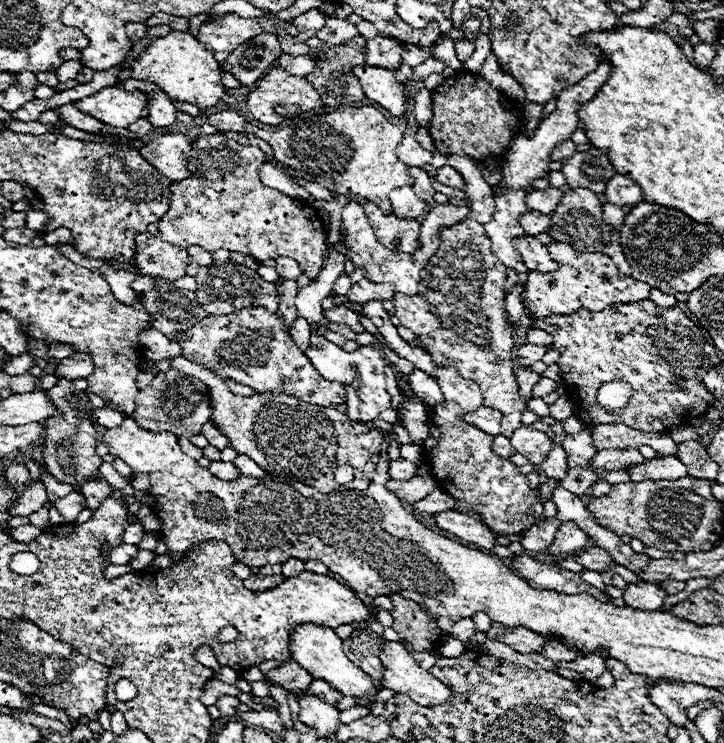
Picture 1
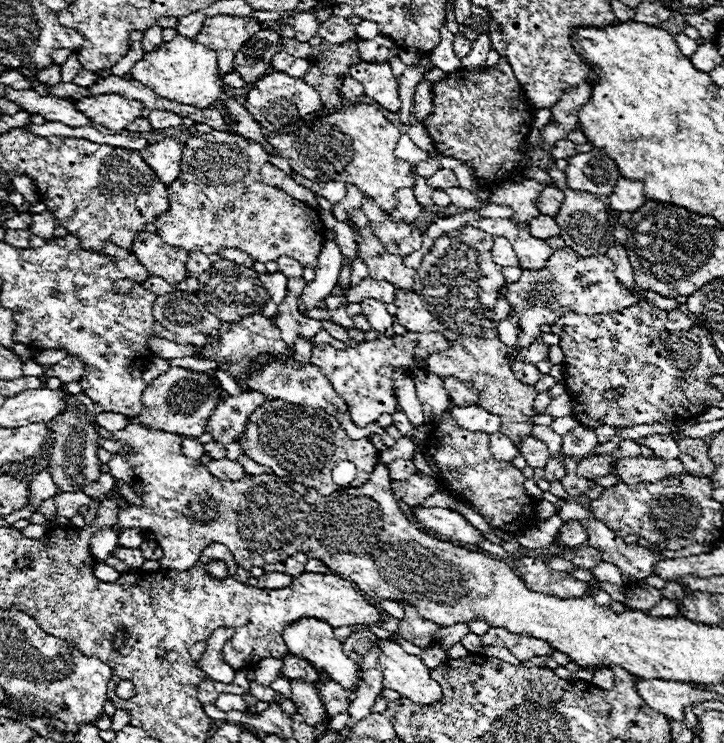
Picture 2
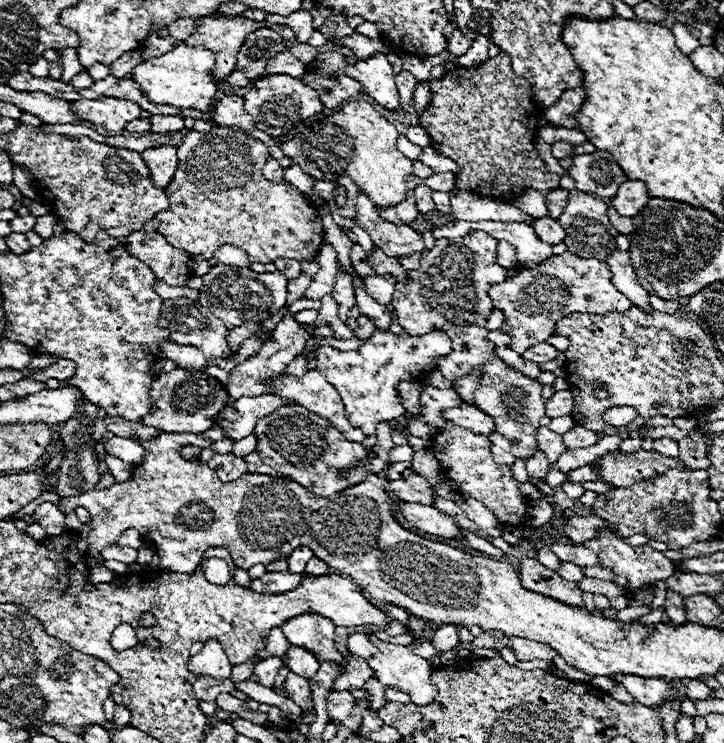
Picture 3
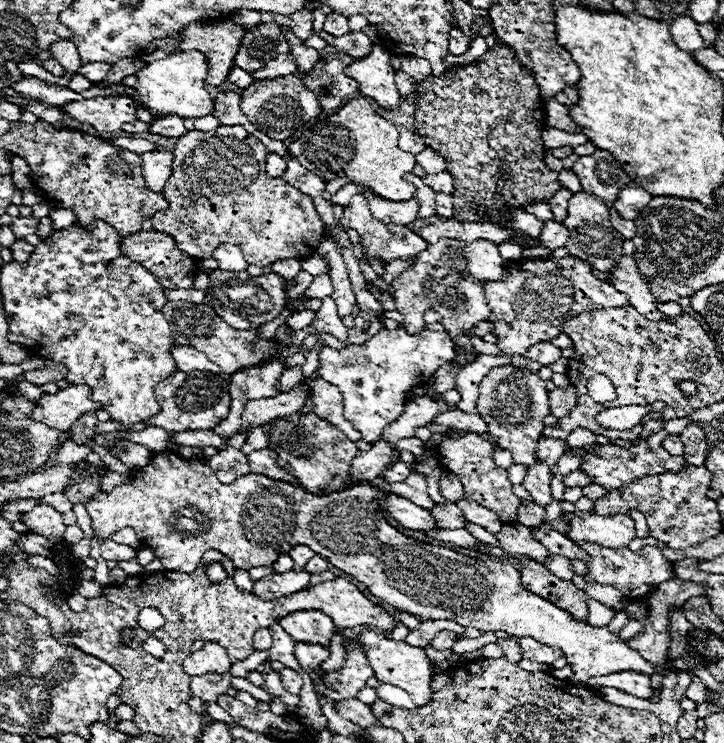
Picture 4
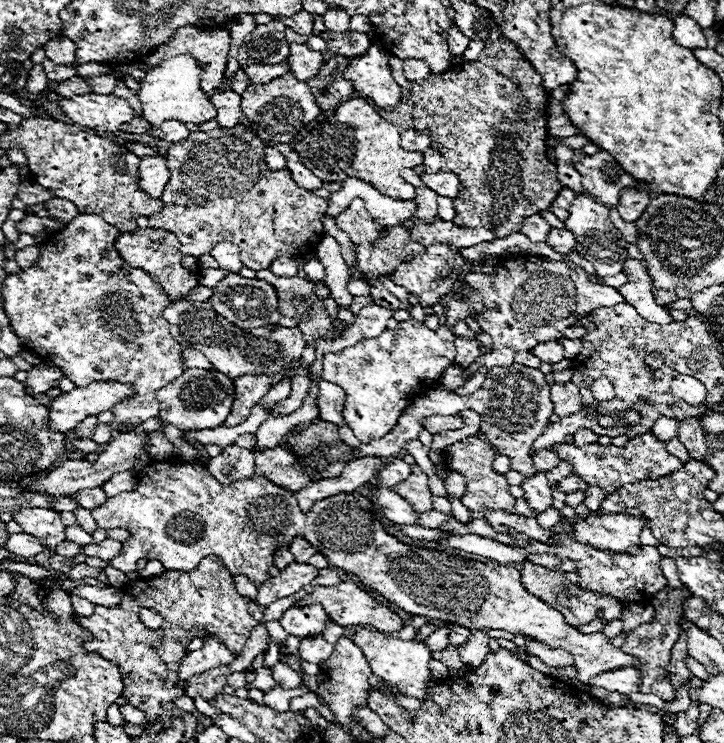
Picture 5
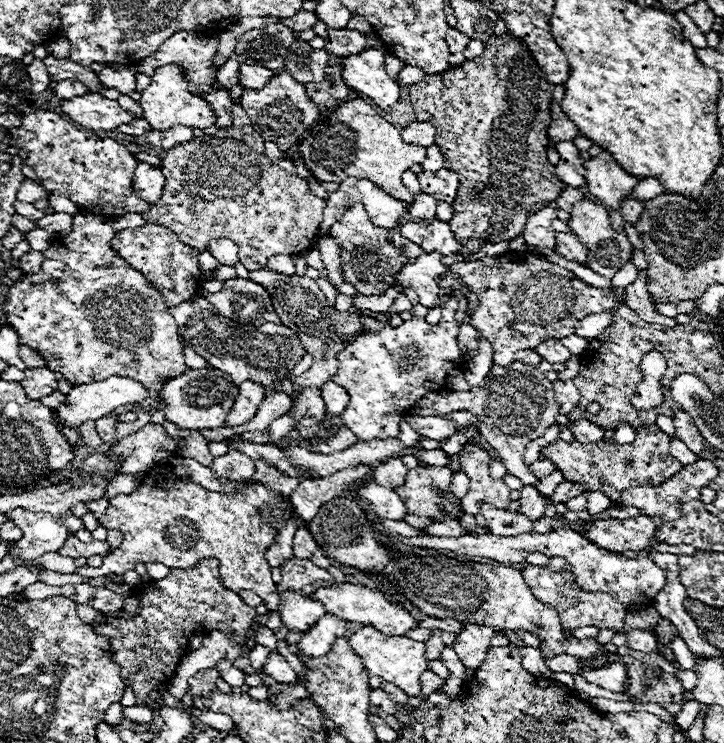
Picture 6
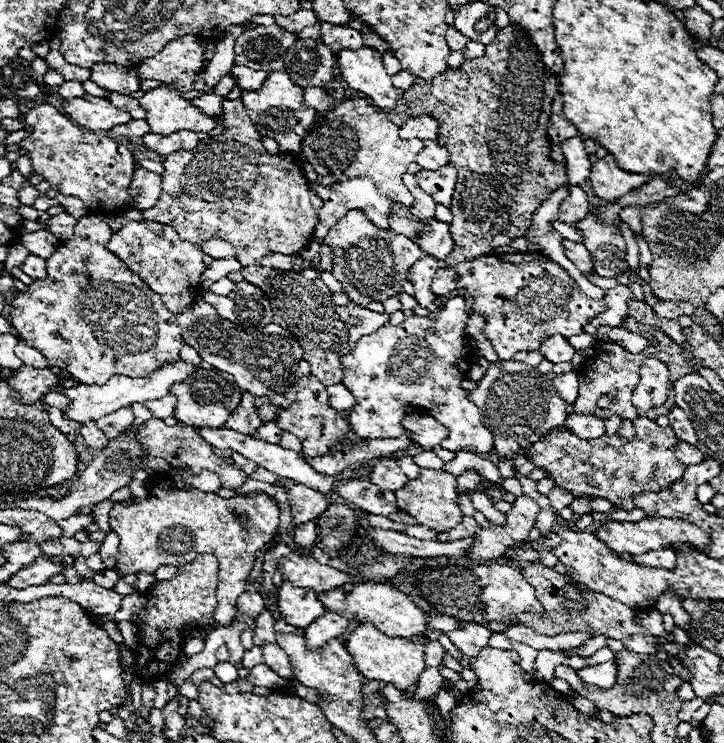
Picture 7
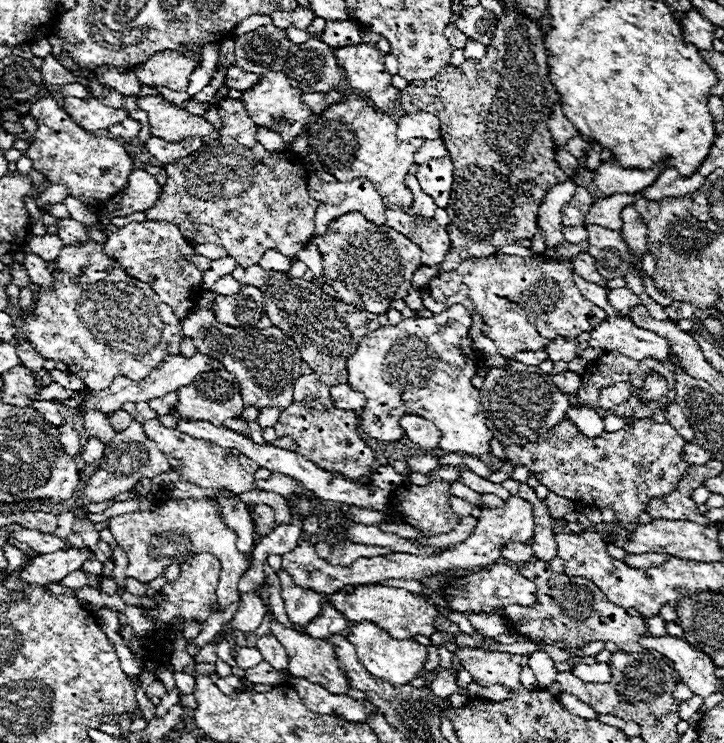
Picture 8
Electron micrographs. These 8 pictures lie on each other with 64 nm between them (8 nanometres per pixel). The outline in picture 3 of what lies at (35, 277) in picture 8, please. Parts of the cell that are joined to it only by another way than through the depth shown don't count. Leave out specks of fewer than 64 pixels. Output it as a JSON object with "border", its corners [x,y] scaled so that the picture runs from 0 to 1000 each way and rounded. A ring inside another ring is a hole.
{"border":[[[17,312],[11,320],[8,320],[8,328],[14,336],[19,336],[22,342],[33,342],[36,336],[41,336],[41,328],[36,323],[36,315],[28,315],[28,312]]]}

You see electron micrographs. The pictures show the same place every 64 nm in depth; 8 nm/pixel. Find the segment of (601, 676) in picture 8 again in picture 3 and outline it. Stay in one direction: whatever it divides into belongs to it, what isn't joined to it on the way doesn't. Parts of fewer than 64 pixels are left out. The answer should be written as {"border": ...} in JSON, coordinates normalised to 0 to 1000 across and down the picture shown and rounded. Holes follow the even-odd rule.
{"border":[[[873,907],[848,910],[854,921],[859,921],[881,945],[890,950],[909,950],[917,942],[931,942],[934,929],[914,913],[881,913]]]}

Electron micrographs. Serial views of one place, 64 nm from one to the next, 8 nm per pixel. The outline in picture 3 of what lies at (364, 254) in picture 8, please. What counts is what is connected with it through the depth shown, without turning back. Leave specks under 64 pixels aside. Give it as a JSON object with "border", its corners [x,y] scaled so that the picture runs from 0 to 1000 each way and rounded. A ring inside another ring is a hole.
{"border":[[[497,261],[492,272],[494,272],[494,280],[492,280],[489,299],[511,315],[517,328],[525,331],[530,342],[552,347],[552,345],[566,345],[577,336],[586,336],[583,318],[572,307],[566,307],[564,301],[533,299],[506,261]]]}

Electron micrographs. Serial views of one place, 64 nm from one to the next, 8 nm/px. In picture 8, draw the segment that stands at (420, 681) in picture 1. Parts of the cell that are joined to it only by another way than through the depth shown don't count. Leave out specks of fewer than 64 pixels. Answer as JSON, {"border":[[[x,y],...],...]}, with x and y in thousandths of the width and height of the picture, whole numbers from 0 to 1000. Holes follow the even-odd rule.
{"border":[[[514,837],[492,840],[481,853],[481,864],[492,872],[494,891],[506,899],[506,904],[514,913],[528,913],[528,915],[539,918],[541,923],[558,923],[558,921],[566,921],[572,913],[577,913],[577,907],[583,904],[583,896],[591,886],[588,869],[583,869],[572,861],[547,861]]]}

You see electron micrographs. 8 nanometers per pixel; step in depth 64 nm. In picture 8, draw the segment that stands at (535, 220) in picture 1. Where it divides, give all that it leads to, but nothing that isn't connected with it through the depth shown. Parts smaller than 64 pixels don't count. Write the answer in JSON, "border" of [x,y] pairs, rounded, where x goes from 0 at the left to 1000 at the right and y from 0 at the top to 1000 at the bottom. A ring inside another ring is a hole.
{"border":[[[801,339],[801,342],[796,342],[787,353],[790,353],[793,363],[796,363],[804,374],[809,374],[812,380],[820,380],[820,382],[834,385],[834,374],[826,369],[826,363],[823,363],[823,353],[820,353],[820,347],[818,347],[812,339]]]}

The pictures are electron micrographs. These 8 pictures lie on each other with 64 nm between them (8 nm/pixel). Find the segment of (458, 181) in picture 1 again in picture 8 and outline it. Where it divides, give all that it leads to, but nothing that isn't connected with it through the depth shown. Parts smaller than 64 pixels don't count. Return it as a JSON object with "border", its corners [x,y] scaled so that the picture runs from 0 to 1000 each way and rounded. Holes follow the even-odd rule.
{"border":[[[602,213],[594,215],[588,221],[583,221],[575,231],[575,240],[583,250],[583,256],[588,256],[588,261],[594,261],[602,272],[602,277],[616,280],[619,269],[622,269],[622,258],[624,258],[624,245],[627,245],[627,223],[622,218],[622,213]]]}

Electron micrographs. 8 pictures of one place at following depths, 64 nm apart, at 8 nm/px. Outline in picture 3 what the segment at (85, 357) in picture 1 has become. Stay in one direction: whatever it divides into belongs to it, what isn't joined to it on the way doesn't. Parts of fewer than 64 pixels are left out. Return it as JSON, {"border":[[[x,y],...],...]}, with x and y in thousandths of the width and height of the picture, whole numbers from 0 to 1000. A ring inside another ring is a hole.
{"border":[[[80,485],[77,490],[69,490],[66,495],[50,501],[44,509],[47,511],[55,511],[55,514],[64,514],[69,509],[80,509],[83,514],[94,511],[102,506],[102,487],[99,485]]]}

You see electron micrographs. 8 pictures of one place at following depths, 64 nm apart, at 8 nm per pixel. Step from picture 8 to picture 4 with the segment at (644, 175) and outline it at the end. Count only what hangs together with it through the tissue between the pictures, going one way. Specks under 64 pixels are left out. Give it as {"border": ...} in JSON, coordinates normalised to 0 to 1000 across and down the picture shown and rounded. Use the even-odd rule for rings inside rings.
{"border":[[[823,202],[815,210],[801,210],[790,231],[798,237],[804,256],[831,266],[831,272],[845,275],[854,266],[859,250],[870,245],[856,221],[837,202]]]}

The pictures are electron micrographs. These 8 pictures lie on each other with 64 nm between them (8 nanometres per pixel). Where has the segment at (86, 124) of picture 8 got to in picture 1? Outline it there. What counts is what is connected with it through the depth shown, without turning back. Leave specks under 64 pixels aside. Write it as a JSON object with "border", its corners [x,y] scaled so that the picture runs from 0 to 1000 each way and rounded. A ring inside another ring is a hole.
{"border":[[[149,116],[127,129],[105,135],[102,143],[108,143],[108,148],[116,153],[130,153],[130,159],[146,164],[146,170],[177,172],[193,159],[202,143],[202,132],[193,121],[174,124],[169,118]]]}

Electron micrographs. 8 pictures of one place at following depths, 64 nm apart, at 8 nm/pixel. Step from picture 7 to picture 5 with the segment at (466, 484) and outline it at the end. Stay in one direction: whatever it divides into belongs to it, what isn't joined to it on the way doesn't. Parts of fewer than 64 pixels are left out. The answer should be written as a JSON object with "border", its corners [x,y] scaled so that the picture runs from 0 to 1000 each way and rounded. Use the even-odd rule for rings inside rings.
{"border":[[[622,635],[622,641],[613,643],[613,657],[622,670],[638,670],[644,665],[644,651],[641,651],[638,641],[633,641],[627,635]]]}

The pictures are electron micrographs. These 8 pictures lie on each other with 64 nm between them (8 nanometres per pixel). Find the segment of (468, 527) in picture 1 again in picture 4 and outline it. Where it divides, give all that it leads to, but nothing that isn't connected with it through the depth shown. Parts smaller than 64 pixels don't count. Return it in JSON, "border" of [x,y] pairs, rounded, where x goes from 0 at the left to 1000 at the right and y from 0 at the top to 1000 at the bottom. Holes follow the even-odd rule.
{"border":[[[533,665],[530,673],[533,673],[533,686],[539,697],[550,700],[555,708],[569,713],[608,713],[594,686],[586,686],[572,676],[564,676],[561,670],[552,670],[544,665]]]}

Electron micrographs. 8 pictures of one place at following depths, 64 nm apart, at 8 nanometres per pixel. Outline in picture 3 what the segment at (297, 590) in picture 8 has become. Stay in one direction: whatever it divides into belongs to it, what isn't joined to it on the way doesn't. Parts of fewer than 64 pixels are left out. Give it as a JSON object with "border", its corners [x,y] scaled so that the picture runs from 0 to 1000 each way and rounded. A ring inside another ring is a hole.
{"border":[[[417,826],[390,840],[390,851],[403,872],[431,878],[442,891],[461,891],[478,904],[478,888],[461,869],[461,840],[439,826]]]}

